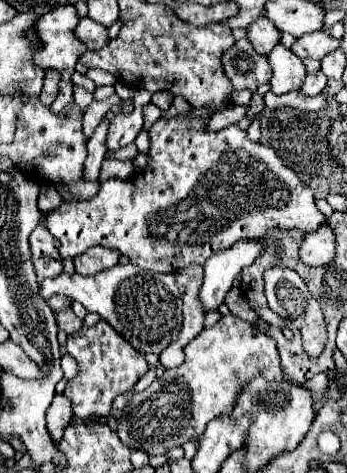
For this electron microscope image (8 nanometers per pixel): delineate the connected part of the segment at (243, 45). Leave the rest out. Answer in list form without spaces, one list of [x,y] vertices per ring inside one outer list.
[[[247,38],[235,42],[233,48],[229,48],[223,56],[223,68],[227,78],[233,82],[235,90],[249,88],[257,90],[261,84],[267,84],[271,80],[271,66],[267,64],[267,56],[263,56],[263,78],[261,78],[261,56],[251,48],[251,42]]]

